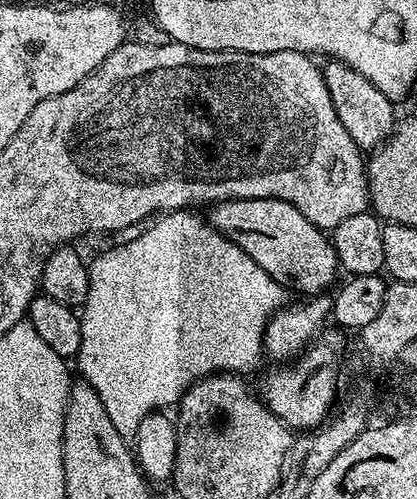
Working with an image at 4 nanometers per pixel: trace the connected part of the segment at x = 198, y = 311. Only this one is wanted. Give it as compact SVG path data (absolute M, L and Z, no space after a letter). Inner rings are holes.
M188 208L161 213L155 221L144 226L142 236L138 236L138 240L112 244L109 250L102 251L88 266L90 288L80 314L82 344L78 355L79 377L98 394L102 405L106 408L107 415L110 416L118 432L127 440L135 439L138 424L142 424L142 420L147 414L168 408L164 406L175 407L184 397L184 393L192 387L192 383L199 382L200 379L207 378L210 374L248 372L244 370L254 369L260 354L262 358L265 353L264 329L268 327L268 321L273 314L286 302L284 299L286 291L283 286L278 284L278 280L274 280L265 270L258 268L258 264L254 264L254 260L250 260L250 256L246 256L246 252L242 252L242 248L238 248L238 244L226 240L226 236L219 234L201 215L199 218L198 215L192 213L196 212Z

